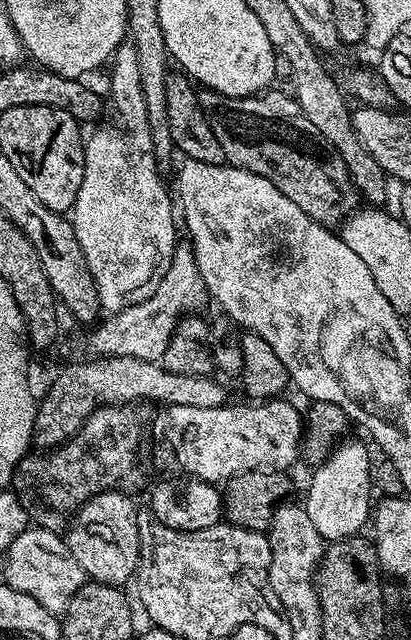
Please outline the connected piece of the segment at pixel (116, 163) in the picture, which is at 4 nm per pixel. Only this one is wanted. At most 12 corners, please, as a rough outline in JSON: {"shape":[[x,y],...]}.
{"shape":[[138,52],[110,62],[70,217],[100,305],[162,284],[178,245]]}

